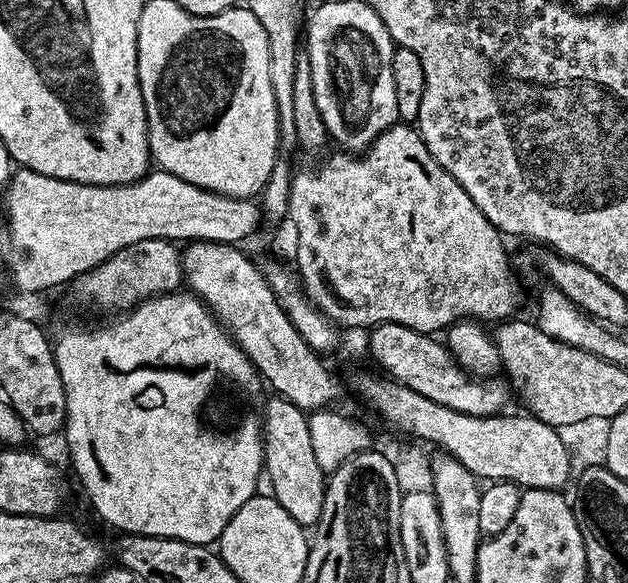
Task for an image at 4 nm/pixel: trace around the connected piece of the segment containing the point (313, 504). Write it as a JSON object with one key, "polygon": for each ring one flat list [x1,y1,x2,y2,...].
{"polygon":[[273,396,273,399,265,406,265,414,263,410,263,441,265,444,263,474,267,482,269,478,270,488,268,487,268,489,271,491,271,497,283,508,287,508,291,520,295,520,299,525,306,528,316,527,317,521,321,519,323,504,325,503,327,474,326,471,319,468,319,460,315,460,315,448,311,444,311,428,306,411,299,409,295,404,291,404,286,398]]}

